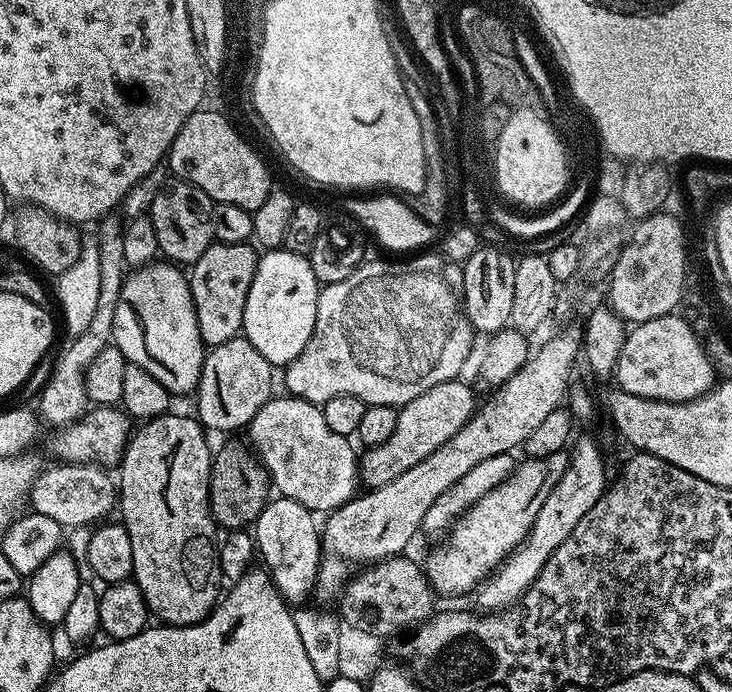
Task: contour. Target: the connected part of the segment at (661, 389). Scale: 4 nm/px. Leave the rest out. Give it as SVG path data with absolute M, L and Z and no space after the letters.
M669 314L647 320L625 335L614 373L623 391L665 404L686 404L701 399L713 387L714 369L701 337L695 332L696 337L691 326L678 317Z

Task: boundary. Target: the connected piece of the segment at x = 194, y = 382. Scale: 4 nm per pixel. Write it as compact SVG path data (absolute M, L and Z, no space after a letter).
M147 262L133 267L124 277L124 284L120 287L120 300L116 303L115 335L120 336L119 347L125 361L137 364L146 374L153 376L165 392L195 393L200 386L200 375L206 355L206 345L200 337L200 327L196 317L196 307L192 301L192 291L188 285L188 276L175 263Z

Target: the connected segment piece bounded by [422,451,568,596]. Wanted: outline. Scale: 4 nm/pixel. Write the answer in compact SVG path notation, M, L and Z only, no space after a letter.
M567 451L539 458L524 458L500 484L495 484L468 508L451 525L452 537L444 552L434 553L432 560L422 564L433 593L460 596L471 588L479 589L531 535L542 504L550 498L550 490L554 490L567 465Z

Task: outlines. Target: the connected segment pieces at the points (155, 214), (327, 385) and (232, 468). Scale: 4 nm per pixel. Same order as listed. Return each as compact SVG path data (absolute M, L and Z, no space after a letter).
M183 178L173 179L158 190L150 205L150 215L160 252L168 255L165 257L169 261L180 266L191 266L214 243L213 203L201 188Z
M396 258L371 260L361 264L358 270L354 270L354 274L350 274L350 278L321 287L316 321L314 322L314 330L310 334L310 342L306 342L302 354L298 354L298 358L283 369L284 384L292 391L289 393L293 397L309 400L312 404L323 406L330 398L341 396L341 394L350 394L363 400L365 405L403 406L414 398L418 398L418 394L426 394L426 390L430 390L447 380L457 379L461 375L460 371L463 370L464 363L467 362L468 355L472 352L474 329L471 321L468 320L466 311L456 312L456 304L452 304L452 292L448 292L448 288L444 288L444 284L440 284L440 276L432 276L432 272L404 272L404 268L396 268Z
M232 440L220 449L217 447L212 458L208 505L212 508L212 519L224 530L244 530L255 525L274 492L268 469L257 459L253 449L245 444Z

